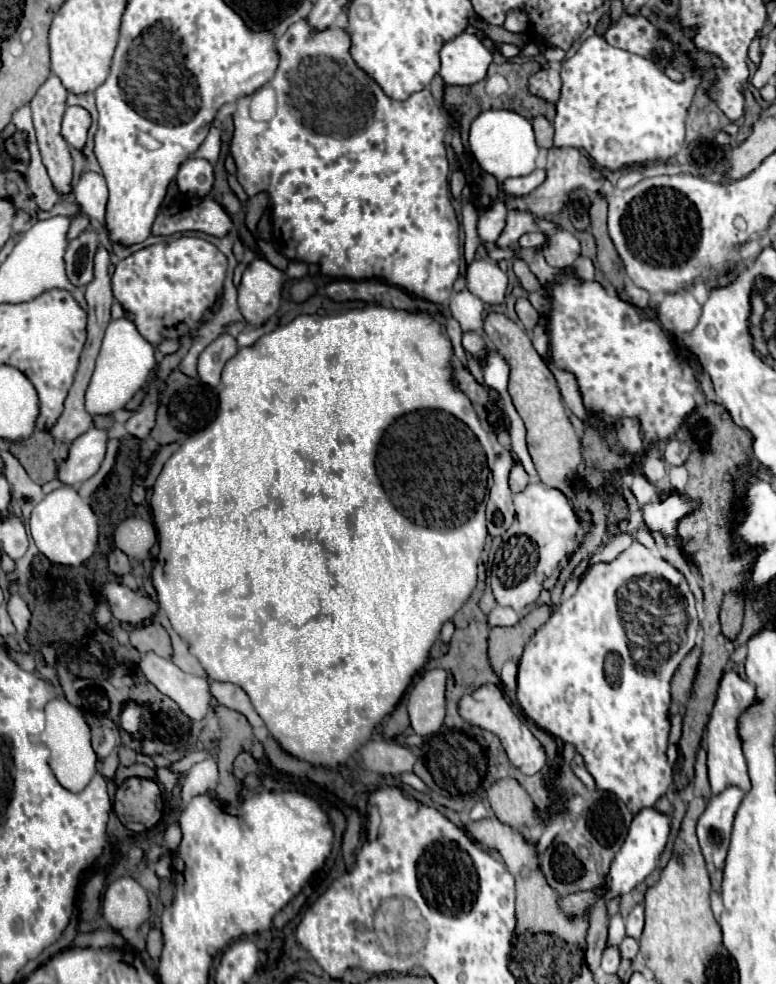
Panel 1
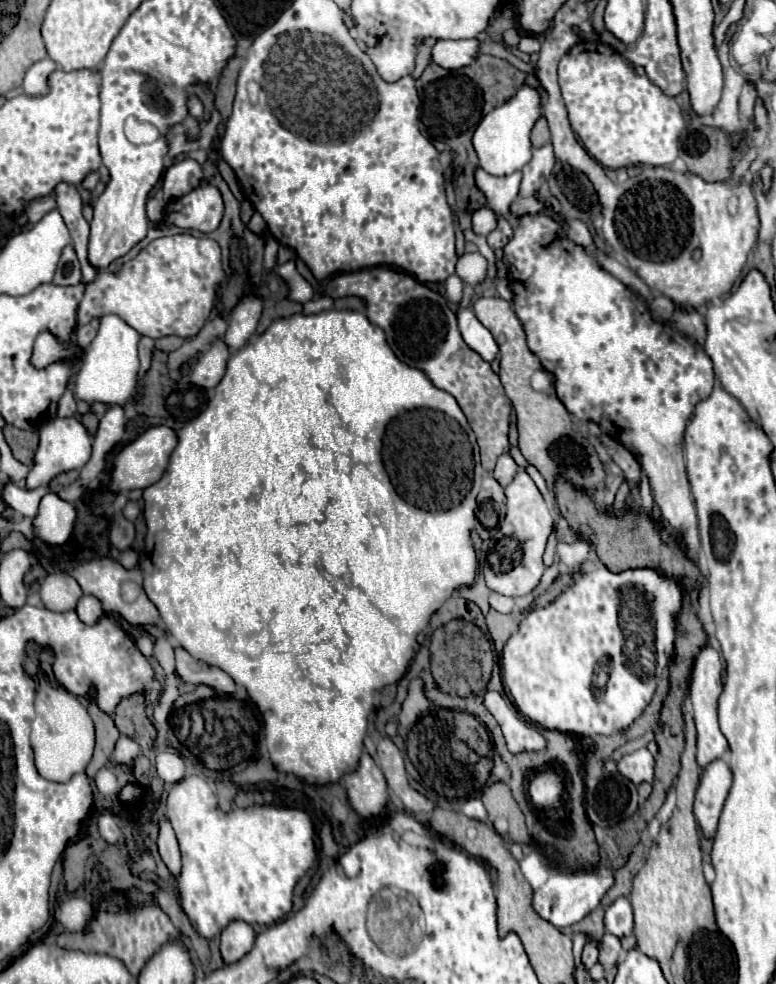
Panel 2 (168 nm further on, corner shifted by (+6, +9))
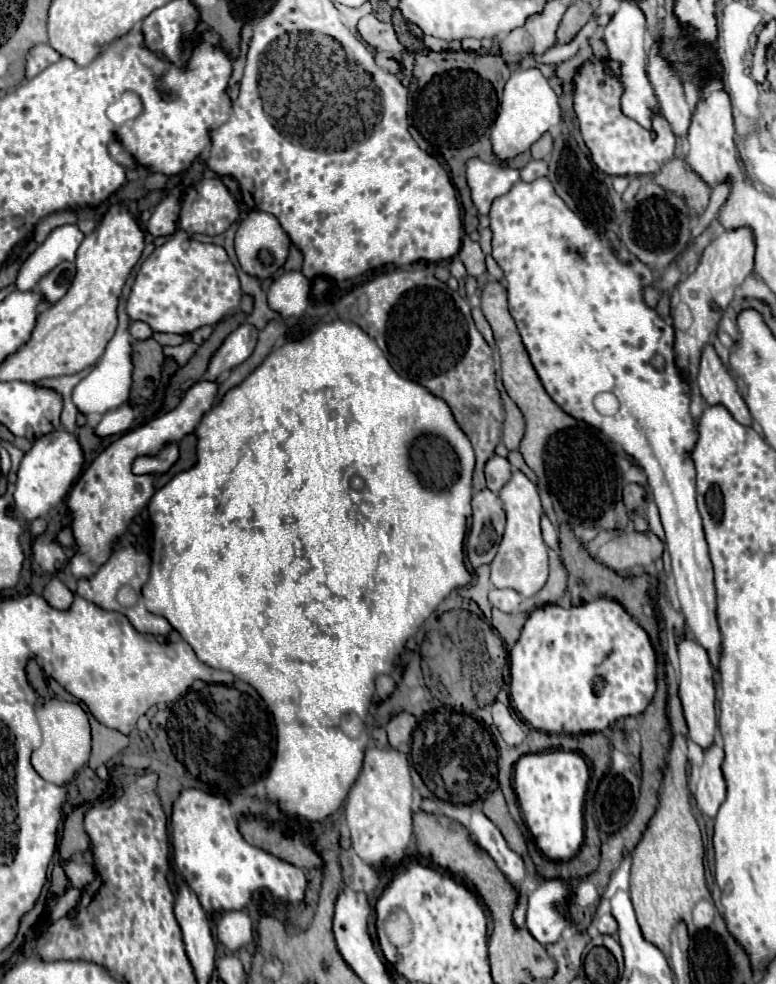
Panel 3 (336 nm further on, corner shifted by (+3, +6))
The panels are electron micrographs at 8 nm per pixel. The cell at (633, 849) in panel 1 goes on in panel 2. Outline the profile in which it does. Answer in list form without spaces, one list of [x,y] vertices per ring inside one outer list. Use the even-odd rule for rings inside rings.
[[[599,870],[593,872],[555,872],[539,890],[533,892],[533,910],[553,924],[555,928],[567,928],[583,920],[591,910],[595,910],[607,892],[613,886],[613,874],[601,876]]]

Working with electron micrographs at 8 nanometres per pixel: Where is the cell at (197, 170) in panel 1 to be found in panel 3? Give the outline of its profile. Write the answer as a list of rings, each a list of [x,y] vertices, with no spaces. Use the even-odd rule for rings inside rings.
[[[174,187],[154,209],[152,217],[148,219],[146,229],[158,237],[158,235],[168,235],[176,231],[176,221],[178,221],[178,211],[180,211],[180,191],[182,187]]]

